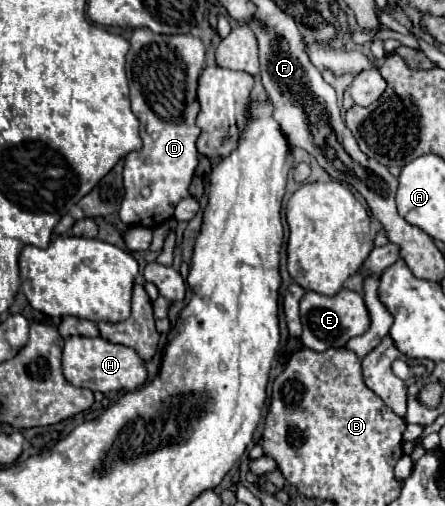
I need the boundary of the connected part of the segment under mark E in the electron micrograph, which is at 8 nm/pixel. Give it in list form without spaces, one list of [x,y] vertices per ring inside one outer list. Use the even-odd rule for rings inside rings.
[[[342,289],[334,297],[326,297],[316,291],[308,291],[300,301],[300,315],[302,315],[302,343],[312,351],[326,351],[330,347],[344,347],[348,339],[362,335],[370,327],[368,309],[364,305],[364,299],[356,291]]]

